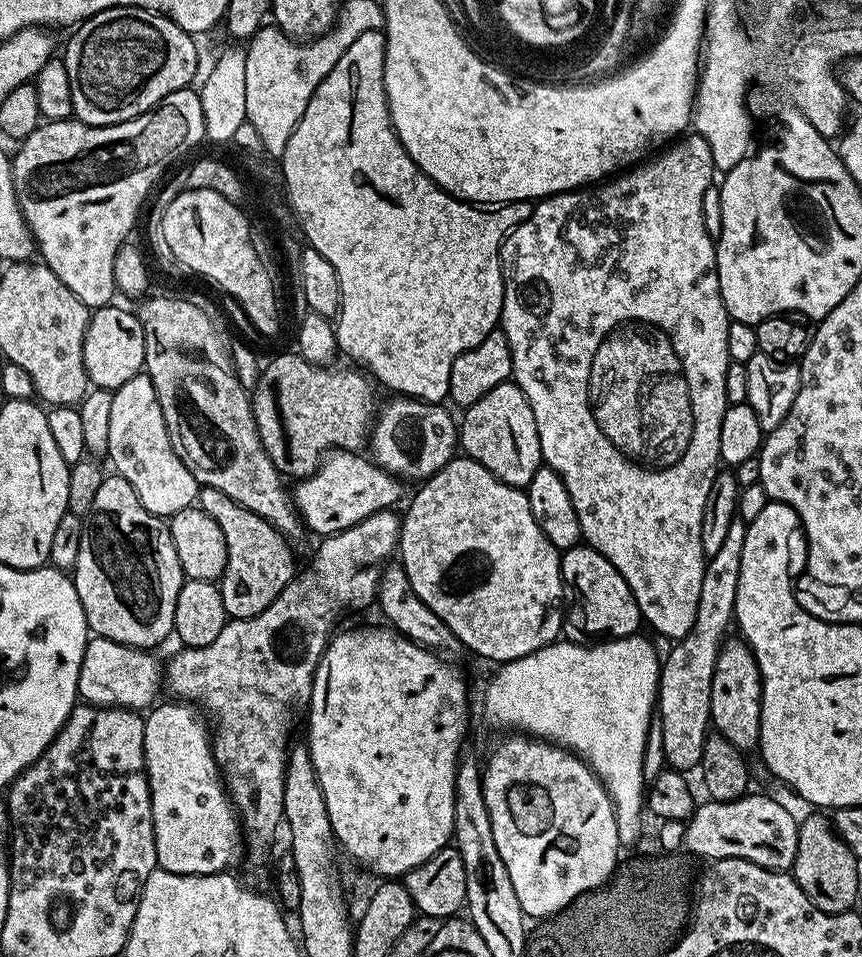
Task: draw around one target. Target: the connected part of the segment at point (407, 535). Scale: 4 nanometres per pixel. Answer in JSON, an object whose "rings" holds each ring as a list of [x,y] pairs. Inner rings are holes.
{"rings":[[[463,454],[457,455],[445,468],[439,468],[433,476],[429,476],[417,488],[420,489],[417,490],[416,497],[412,501],[411,499],[407,501],[408,509],[402,512],[398,545],[398,560],[404,565],[414,594],[418,594],[418,598],[422,598],[422,602],[426,602],[426,606],[430,606],[430,610],[434,610],[434,614],[438,614],[438,618],[442,618],[442,622],[450,626],[452,633],[459,638],[461,645],[467,651],[469,648],[470,651],[477,652],[488,660],[496,660],[495,662],[517,660],[526,654],[534,654],[534,650],[542,646],[553,643],[561,635],[566,615],[566,589],[560,573],[562,552],[561,549],[552,545],[550,538],[546,538],[546,534],[542,534],[538,522],[534,522],[527,491],[494,478],[494,474],[486,470],[486,466],[482,466],[476,460],[471,460],[469,456]]]}

